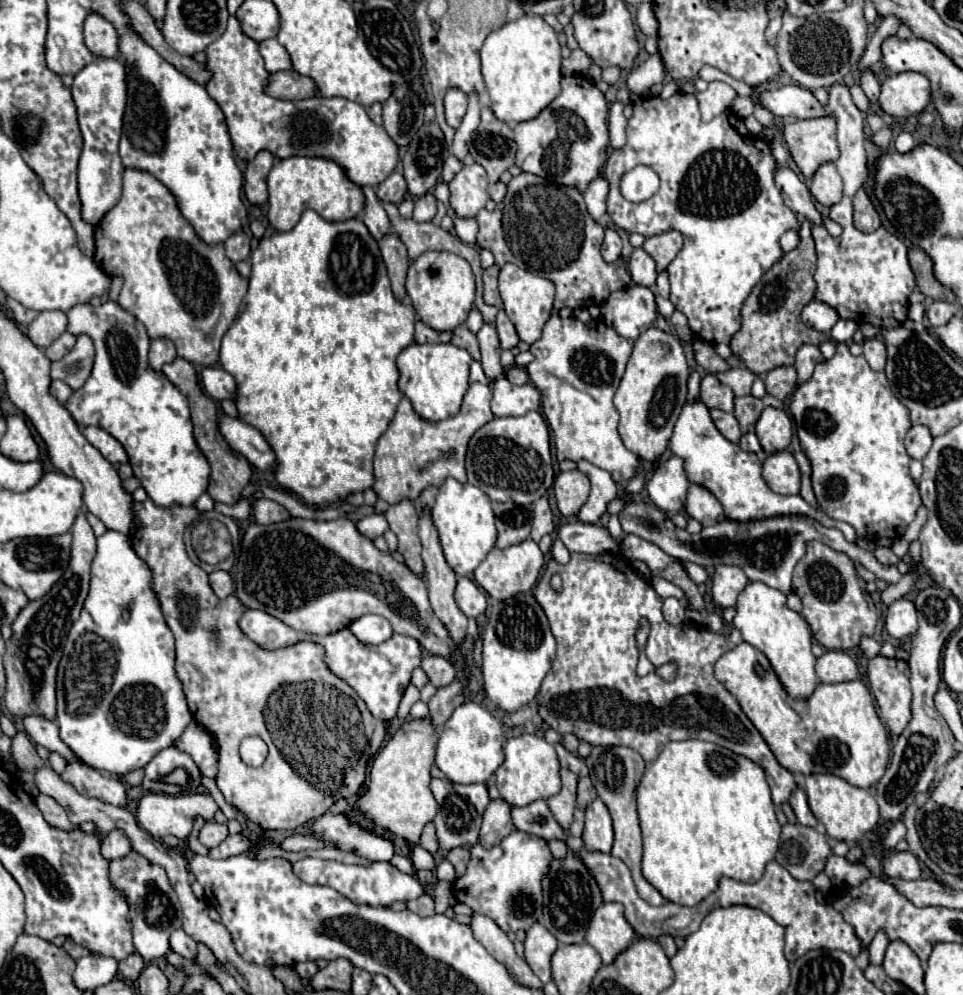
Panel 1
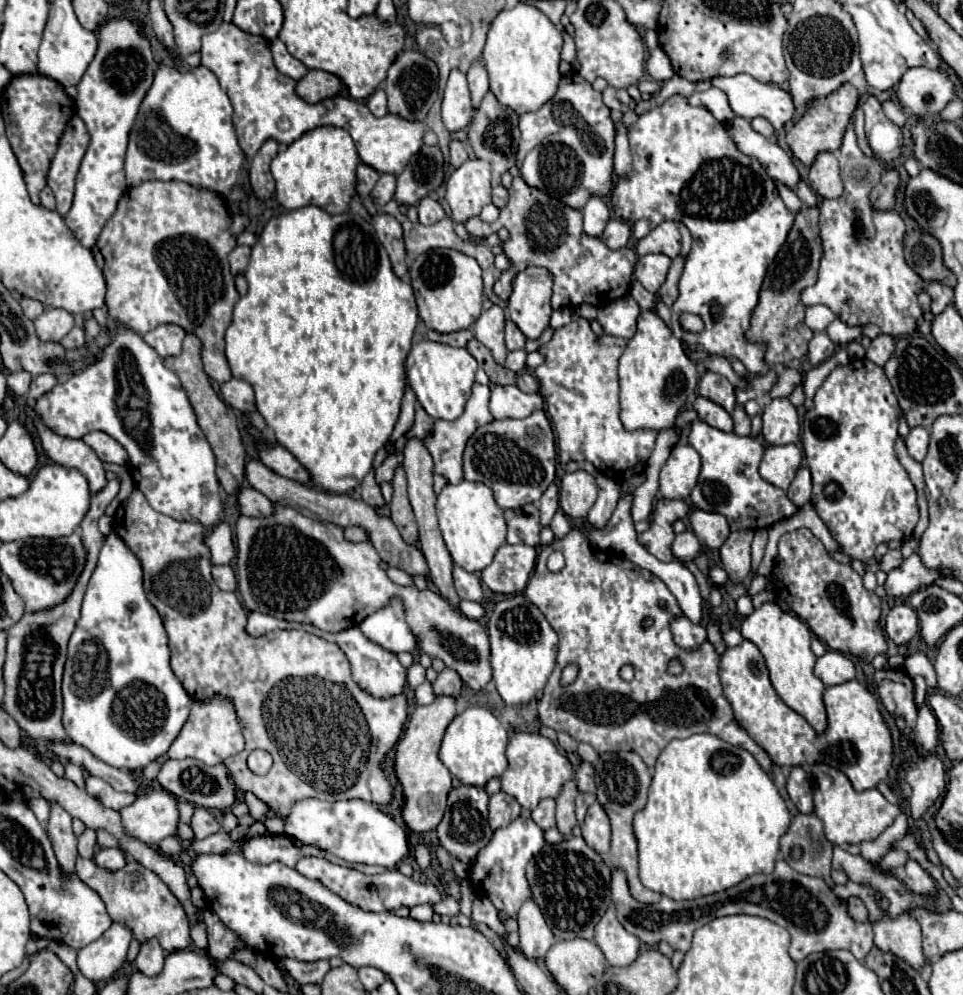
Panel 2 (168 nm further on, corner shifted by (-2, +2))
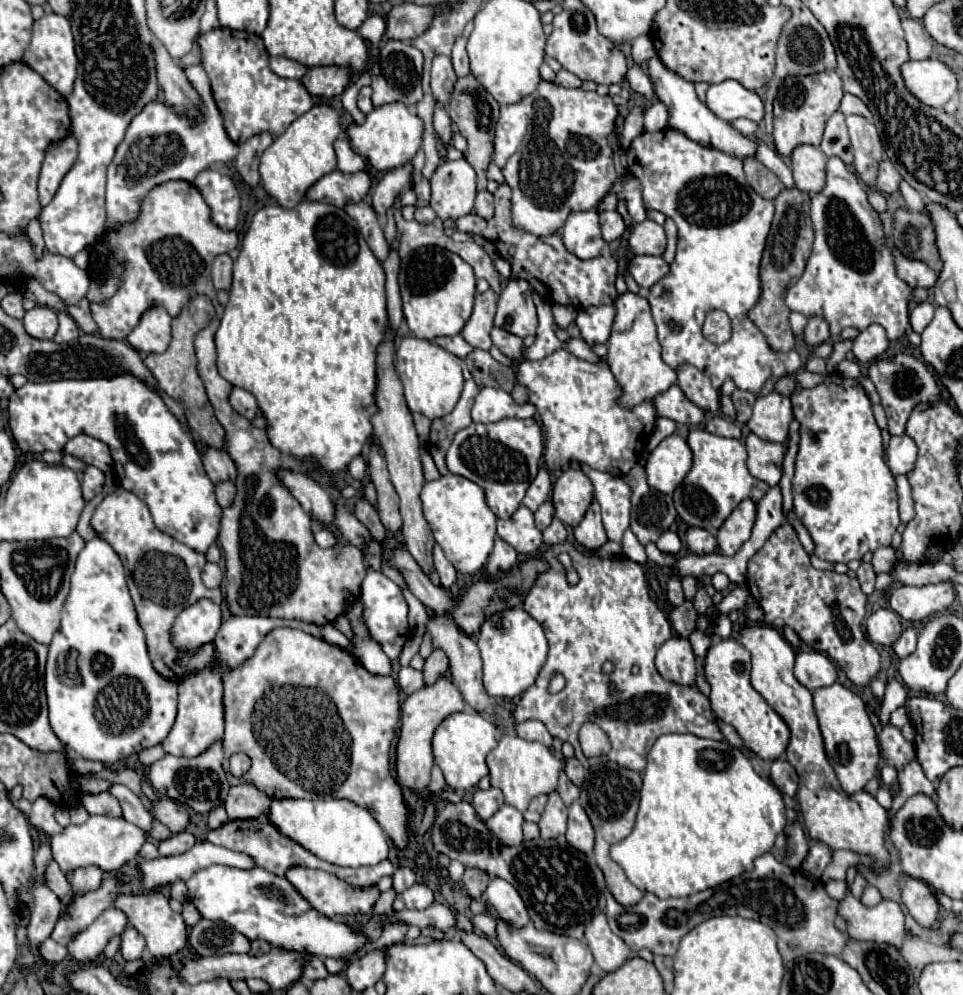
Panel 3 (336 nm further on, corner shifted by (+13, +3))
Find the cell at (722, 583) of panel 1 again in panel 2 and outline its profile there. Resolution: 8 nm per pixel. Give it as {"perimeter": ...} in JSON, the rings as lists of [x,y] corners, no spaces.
{"perimeter":[[[751,529],[733,531],[719,549],[721,565],[729,573],[729,579],[733,581],[733,585],[741,583],[749,575],[749,569],[751,569],[751,539],[753,539]]]}

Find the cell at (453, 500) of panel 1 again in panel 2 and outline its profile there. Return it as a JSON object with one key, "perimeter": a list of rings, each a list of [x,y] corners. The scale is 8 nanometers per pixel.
{"perimeter":[[[447,483],[437,497],[437,517],[453,561],[469,573],[483,571],[493,561],[495,551],[505,543],[507,525],[503,519],[503,511],[495,503],[491,489],[483,483]]]}

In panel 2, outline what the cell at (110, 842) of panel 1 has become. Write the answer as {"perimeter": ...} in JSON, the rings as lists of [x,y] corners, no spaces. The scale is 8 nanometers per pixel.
{"perimeter":[[[99,849],[95,851],[95,863],[109,871],[117,871],[125,865],[125,853],[121,849]]]}

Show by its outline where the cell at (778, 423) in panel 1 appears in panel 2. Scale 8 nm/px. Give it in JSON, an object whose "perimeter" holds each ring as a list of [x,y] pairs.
{"perimeter":[[[771,399],[763,409],[763,439],[769,445],[799,441],[799,415],[789,399]]]}

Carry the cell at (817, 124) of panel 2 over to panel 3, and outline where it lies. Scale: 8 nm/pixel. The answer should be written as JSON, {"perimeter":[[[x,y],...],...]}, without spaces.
{"perimeter":[[[834,70],[818,72],[816,76],[788,76],[774,98],[774,146],[778,154],[790,156],[800,144],[818,146],[824,124],[838,110],[842,94],[842,80]]]}

